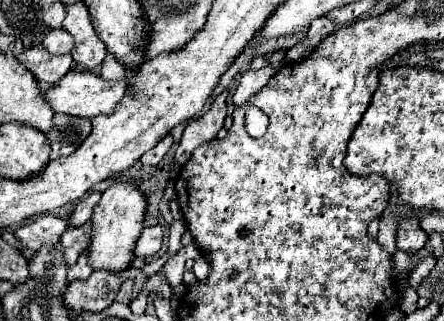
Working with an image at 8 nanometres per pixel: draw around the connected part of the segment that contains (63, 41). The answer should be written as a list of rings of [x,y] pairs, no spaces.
[[[55,28],[43,38],[43,48],[51,54],[69,54],[73,50],[73,38],[63,28]]]

